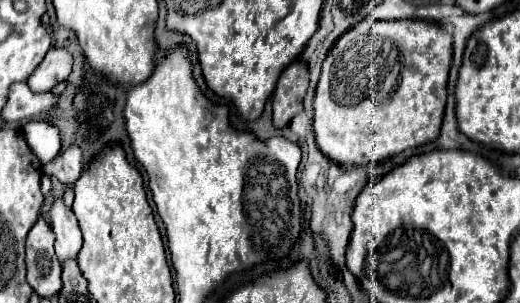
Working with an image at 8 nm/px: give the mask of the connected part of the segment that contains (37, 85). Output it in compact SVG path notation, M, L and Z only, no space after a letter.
M51 47L47 51L45 59L29 75L27 85L33 91L51 91L51 87L55 87L57 83L67 81L69 73L71 73L71 65L73 65L71 53L67 53L65 49L59 49L59 47Z

